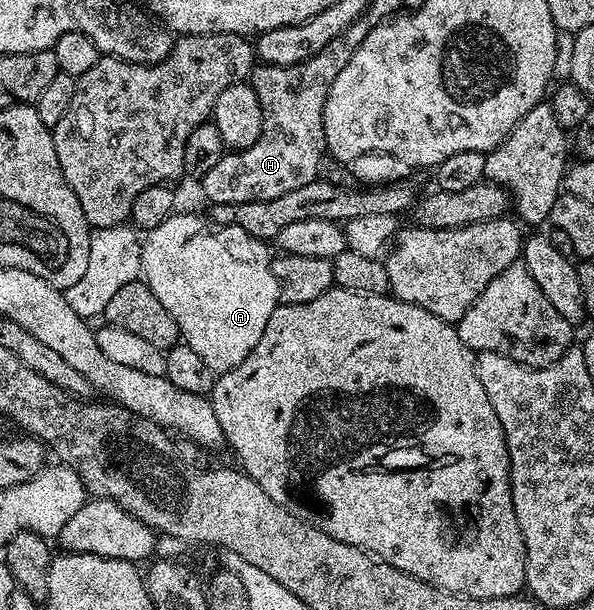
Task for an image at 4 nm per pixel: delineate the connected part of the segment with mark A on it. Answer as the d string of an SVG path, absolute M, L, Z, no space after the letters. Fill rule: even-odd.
M181 212L171 214L168 220L164 220L164 224L160 224L155 230L149 231L145 235L142 244L141 277L144 279L146 287L152 292L152 296L156 296L156 300L160 300L160 304L164 304L164 308L168 308L168 316L172 316L172 320L176 320L181 341L190 346L192 352L197 352L204 360L204 364L208 364L208 368L214 370L215 375L236 368L236 364L240 364L240 360L244 360L244 356L248 356L248 352L252 352L252 348L256 348L256 343L268 325L268 319L272 316L274 309L280 305L276 276L272 276L270 267L272 253L270 254L270 250L266 246L269 245L263 239L248 236L248 232L244 232L244 228L217 226L216 223L210 221L209 217L202 215L201 218L198 214L181 214Z

